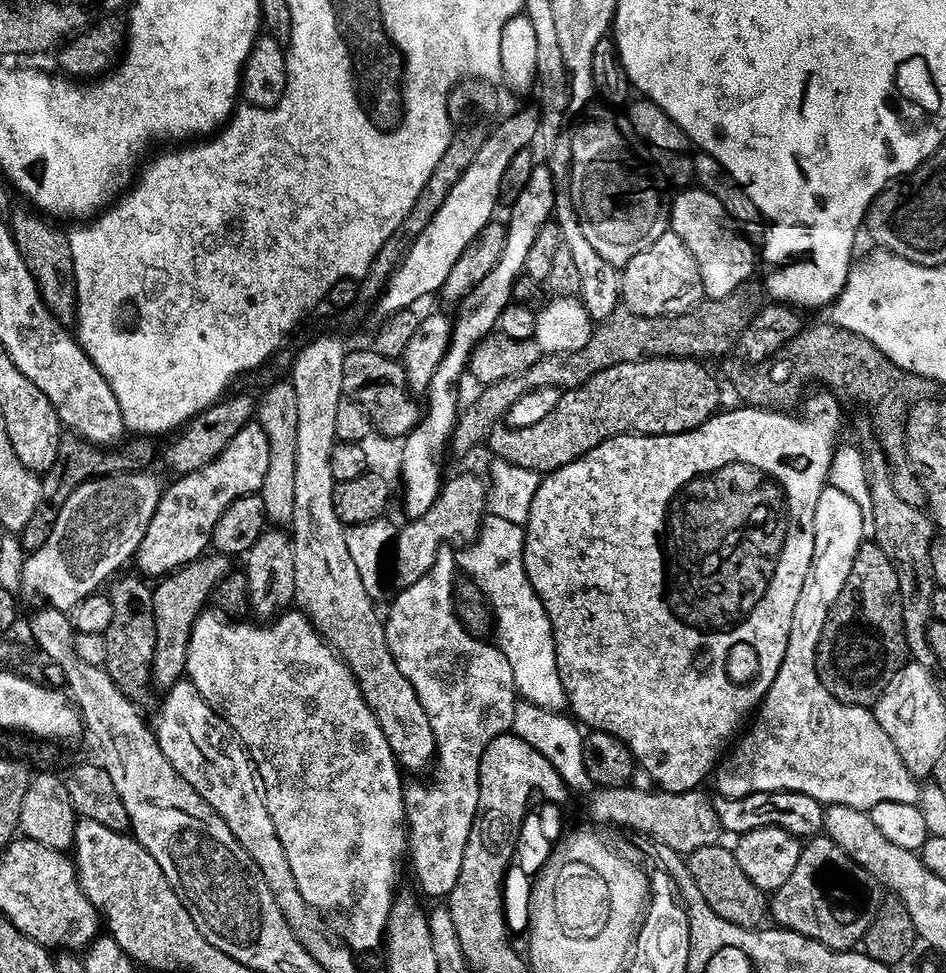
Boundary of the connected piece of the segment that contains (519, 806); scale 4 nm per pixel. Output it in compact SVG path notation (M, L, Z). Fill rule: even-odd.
M512 732L494 740L482 758L480 766L480 804L475 816L474 828L480 832L517 832L531 812L546 804L565 803L570 789L556 768L528 744Z

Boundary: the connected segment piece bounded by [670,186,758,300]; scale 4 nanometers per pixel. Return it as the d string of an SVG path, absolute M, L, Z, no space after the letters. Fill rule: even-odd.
M694 187L681 191L681 196L677 200L671 201L670 230L674 234L678 234L678 238L682 238L682 242L686 242L686 248L694 254L702 274L705 297L708 300L725 300L755 277L752 275L756 272L756 264L758 268L758 252L757 249L756 252L752 249L751 242L736 229L736 224L732 221L731 214L724 209L723 202L718 197Z

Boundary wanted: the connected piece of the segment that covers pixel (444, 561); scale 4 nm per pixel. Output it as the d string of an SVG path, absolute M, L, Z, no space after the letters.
M451 545L442 547L438 558L430 572L418 581L401 591L395 600L390 614L386 616L388 646L394 660L410 678L410 686L414 686L418 698L422 702L422 710L488 708L488 680L496 680L496 655L500 652L495 643L483 644L475 640L466 629L460 628L460 620L454 602L454 582L458 573L458 554Z

